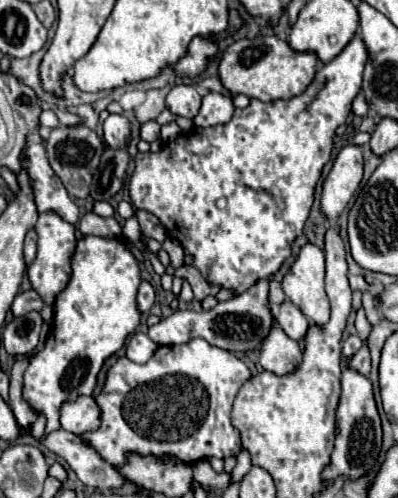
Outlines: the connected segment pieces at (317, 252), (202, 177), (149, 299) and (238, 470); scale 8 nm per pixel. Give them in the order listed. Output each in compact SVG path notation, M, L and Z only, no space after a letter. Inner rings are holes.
M306 243L300 247L298 257L294 259L292 267L288 269L288 273L282 279L282 291L296 307L300 307L300 311L310 321L324 325L330 319L330 303L328 303L328 297L324 291L324 251L318 245Z
M356 33L352 37L352 41L342 49L342 53L336 55L336 59L320 65L320 71L316 73L316 79L310 83L310 87L302 95L298 95L294 99L278 99L278 101L270 101L270 103L264 103L264 101L258 101L258 99L250 99L250 105L246 109L236 109L234 111L234 117L228 123L224 123L224 125L206 127L206 129L194 127L194 129L178 135L176 141L166 143L158 153L152 153L152 151L138 153L134 157L136 167L134 167L134 173L130 175L130 183L128 183L128 193L130 193L130 199L132 199L134 207L136 209L146 209L146 211L154 213L164 223L168 235L172 239L178 239L182 243L186 255L194 255L194 265L200 269L200 273L204 275L204 279L208 283L220 285L224 289L234 289L236 295L240 295L250 285L254 285L258 279L268 279L270 275L274 275L280 269L280 265L286 261L286 257L290 257L290 245L292 245L292 241L298 235L302 235L304 223L306 223L306 219L310 215L310 207L312 207L312 201L314 201L314 187L316 187L316 183L318 183L318 179L322 175L322 167L330 161L334 131L350 115L352 99L360 93L362 73L364 73L366 61L368 61L368 49L366 49L362 37ZM220 197L226 199L226 207L224 209L218 209L216 207L216 201Z
M142 281L138 289L138 307L144 313L144 311L150 311L152 305L154 305L154 289L148 281Z
M242 450L237 456L237 464L231 472L230 482L237 482L251 469L252 461L247 451Z

